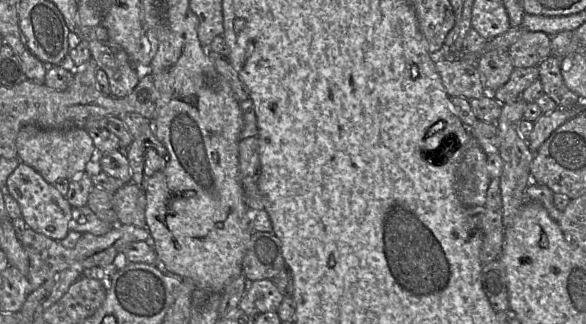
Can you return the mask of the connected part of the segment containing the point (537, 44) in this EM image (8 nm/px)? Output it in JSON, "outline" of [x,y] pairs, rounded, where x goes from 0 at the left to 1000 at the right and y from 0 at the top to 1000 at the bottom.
{"outline":[[[892,96],[867,151],[875,204],[881,210],[916,204],[940,170],[939,136],[940,108],[925,96]]]}

